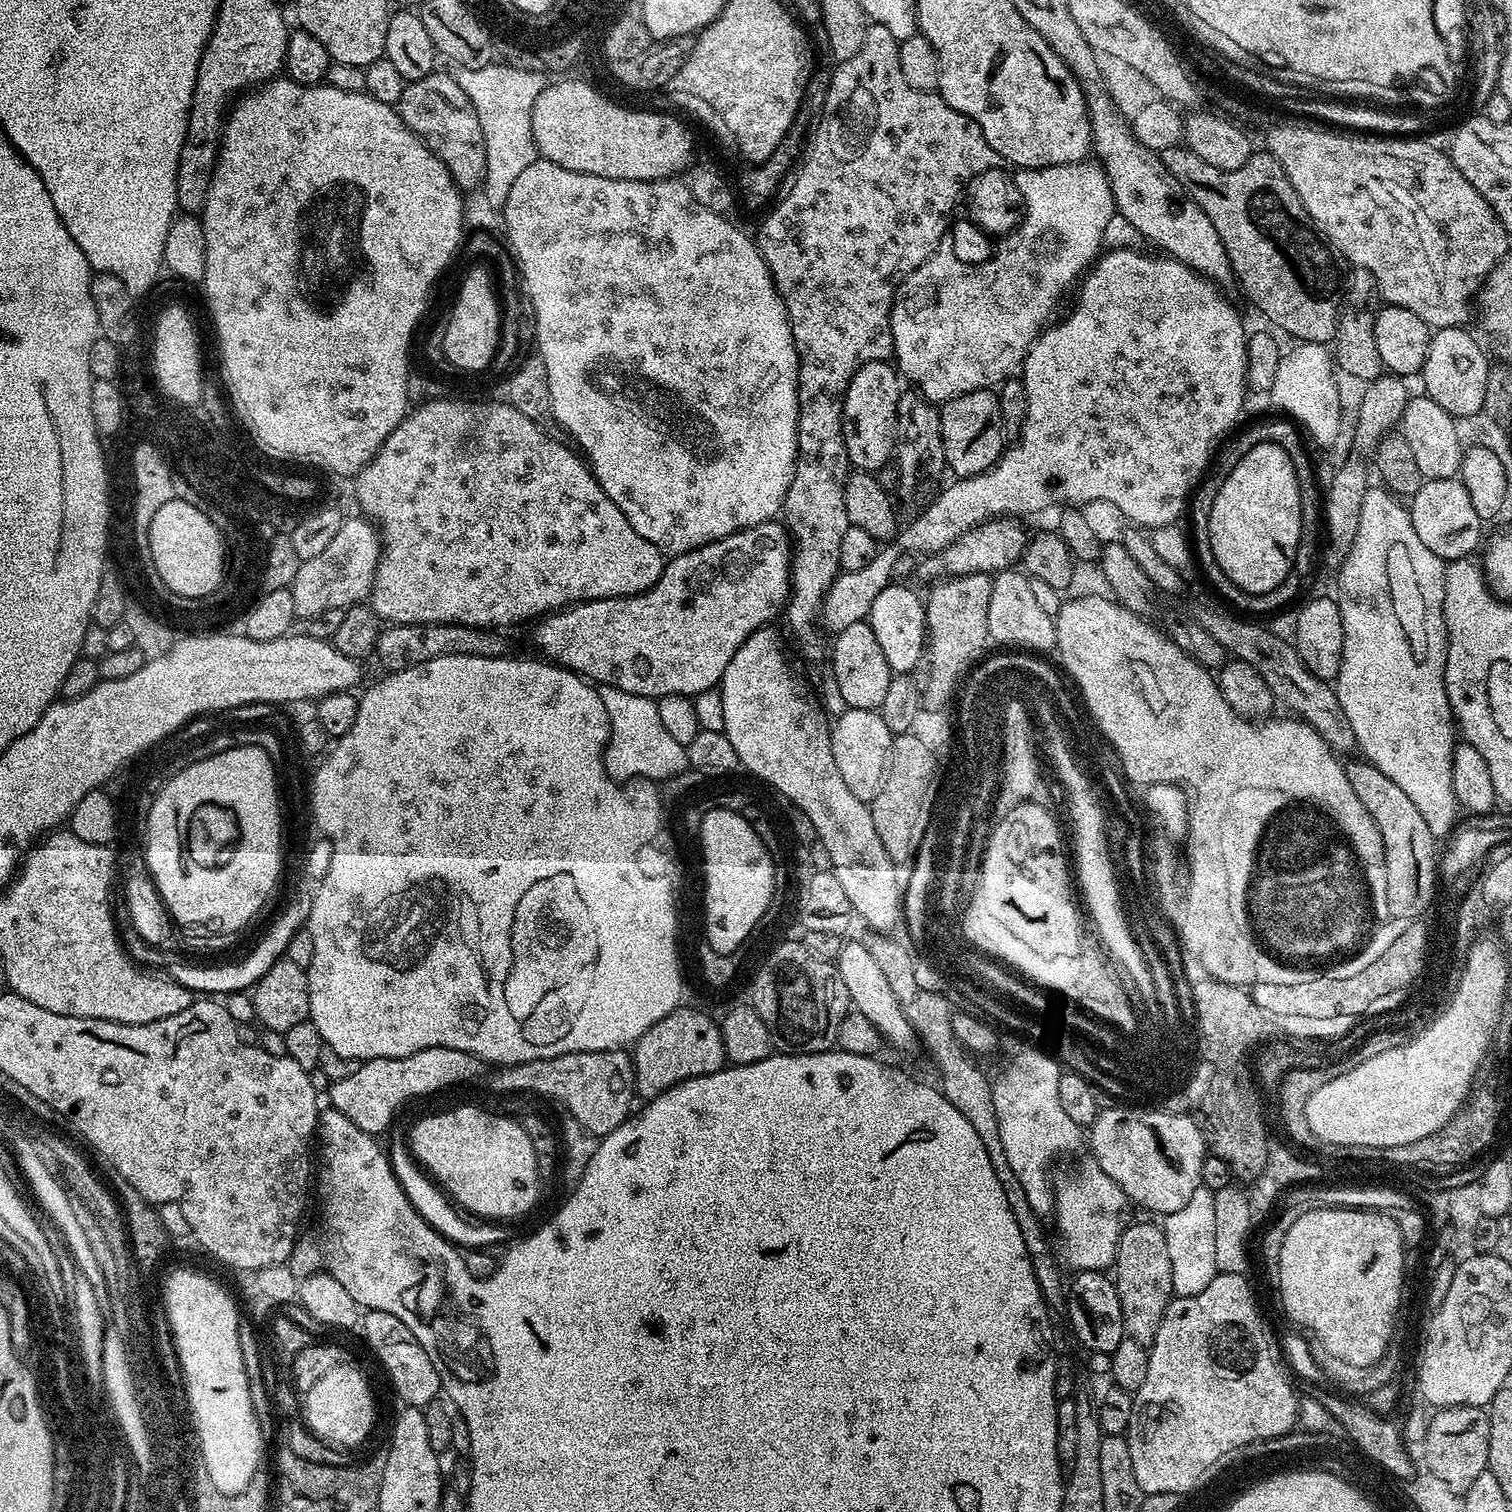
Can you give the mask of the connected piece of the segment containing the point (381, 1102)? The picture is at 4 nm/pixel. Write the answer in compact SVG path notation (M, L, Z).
M427 1048L402 1058L365 1060L352 1075L331 1085L331 1107L342 1113L354 1126L358 1126L358 1130L377 1134L376 1132L387 1130L392 1115L407 1100L412 1100L415 1096L428 1096L431 1092L440 1092L459 1080L468 1080L471 1076L478 1075L480 1068L481 1061L476 1057L469 1052L453 1048Z

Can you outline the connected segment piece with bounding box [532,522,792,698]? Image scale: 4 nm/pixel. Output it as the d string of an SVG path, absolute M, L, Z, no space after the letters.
M769 522L741 528L739 532L730 534L721 540L710 542L706 546L696 548L692 552L681 552L673 555L665 563L664 572L658 578L658 582L647 592L640 592L636 596L611 596L610 598L598 598L597 600L582 600L578 604L569 604L567 608L561 608L555 612L549 612L543 618L535 621L536 629L532 632L532 640L545 652L543 655L549 661L555 662L561 668L569 668L572 672L583 674L589 681L597 685L609 684L618 686L618 690L626 690L630 694L639 696L687 696L696 697L702 691L715 689L723 681L726 666L730 666L730 658L746 642L746 638L756 628L765 627L776 616L776 611L785 607L790 587L790 569L792 566L792 550L790 537L785 525L780 522Z

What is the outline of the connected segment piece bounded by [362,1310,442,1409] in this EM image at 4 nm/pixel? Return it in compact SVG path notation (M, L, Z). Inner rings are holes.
M368 1310L363 1313L362 1328L363 1324L364 1340L372 1347L373 1354L380 1359L380 1364L384 1367L384 1372L388 1375L388 1380L392 1383L398 1399L405 1400L403 1403L409 1408L423 1409L424 1405L441 1395L440 1375L438 1370L434 1370L434 1362L430 1362L430 1354L426 1354L426 1350L422 1350L418 1338L414 1338L414 1334L410 1334L410 1330L406 1330L404 1323L398 1318L394 1318L394 1314Z

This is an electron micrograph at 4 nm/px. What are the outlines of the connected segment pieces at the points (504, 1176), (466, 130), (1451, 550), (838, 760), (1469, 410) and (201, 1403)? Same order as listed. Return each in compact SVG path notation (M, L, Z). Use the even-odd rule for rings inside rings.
M480 1108L440 1112L413 1126L410 1148L415 1159L439 1181L443 1191L461 1209L477 1212L480 1215L477 1217L520 1216L536 1204L536 1190L542 1181L536 1171L534 1146L516 1120Z
M434 70L426 78L418 78L417 80L407 81L404 89L402 90L402 98L400 99L398 105L398 111L404 125L406 125L406 127L408 127L409 130L414 133L415 136L417 136L417 138L420 139L427 146L427 148L429 148L430 151L438 157L439 160L441 160L441 162L443 162L446 166L446 170L450 174L450 178L454 181L457 188L461 190L467 190L467 188L479 189L481 185L483 185L484 179L486 178L486 138L482 138L482 122L478 122L478 114L474 110L474 106L466 94L466 90L462 90L462 86L458 86L455 75L449 74L449 76L447 76L446 73L440 71L441 70Z
M1458 478L1450 480L1425 480L1424 484L1410 498L1410 511L1414 530L1418 538L1428 549L1434 550L1438 558L1445 562L1457 560L1463 556L1472 556L1480 544L1480 535L1485 525L1478 510L1474 510L1474 502L1466 490L1466 486Z
M848 708L844 714L835 717L832 729L832 749L834 750L834 766L838 766L838 774L846 786L859 800L870 802L876 796L880 788L880 781L884 779L884 773L890 764L890 753L894 733L882 722L879 711L870 708Z
M1464 326L1435 329L1422 369L1423 391L1434 402L1438 402L1442 410L1457 418L1475 417L1483 409L1490 371L1487 354L1480 349L1479 342L1467 332L1468 330Z
M180 1268L169 1274L168 1281L164 1284L162 1302L172 1308L174 1331L180 1339L180 1356L188 1372L184 1390L188 1395L193 1421L198 1426L198 1435L200 1440L204 1440L204 1461L208 1472L212 1472L212 1481L220 1484L223 1492L236 1492L236 1488L244 1488L244 1484L248 1484L248 1476L252 1476L252 1468L256 1468L256 1456L260 1456L260 1441L266 1438L252 1405L242 1362L242 1317L231 1294L218 1281L211 1280L200 1272L191 1272L188 1268Z

